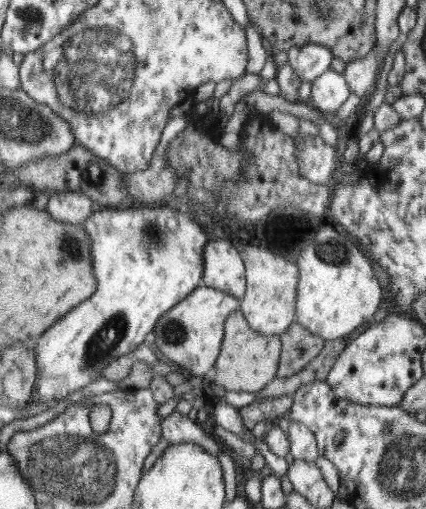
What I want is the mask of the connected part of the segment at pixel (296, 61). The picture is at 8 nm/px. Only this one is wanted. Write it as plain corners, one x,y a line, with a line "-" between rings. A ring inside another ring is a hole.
309,43
289,49
287,60
302,81
311,82
329,70
333,57
327,46

